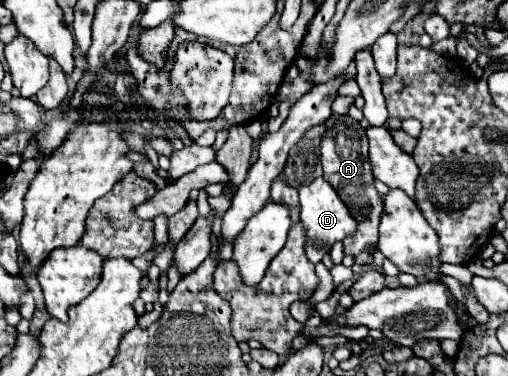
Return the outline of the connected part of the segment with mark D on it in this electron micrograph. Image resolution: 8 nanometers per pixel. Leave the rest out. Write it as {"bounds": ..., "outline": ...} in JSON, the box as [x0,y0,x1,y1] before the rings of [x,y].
{"bounds":[298,177,356,263],"outline":[[[322,177],[314,179],[310,185],[300,187],[298,193],[300,193],[300,221],[304,225],[306,235],[304,251],[312,263],[320,263],[322,257],[330,253],[336,241],[342,241],[352,231],[356,231],[356,221],[350,217],[350,211],[344,207],[344,203],[340,203],[340,197],[336,197],[332,185],[328,185],[328,181],[324,181]]]}

